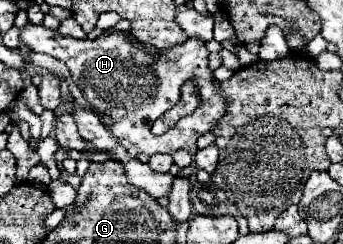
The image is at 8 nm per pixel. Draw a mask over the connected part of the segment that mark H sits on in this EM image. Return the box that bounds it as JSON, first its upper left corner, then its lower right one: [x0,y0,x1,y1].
[20,21,226,157]

